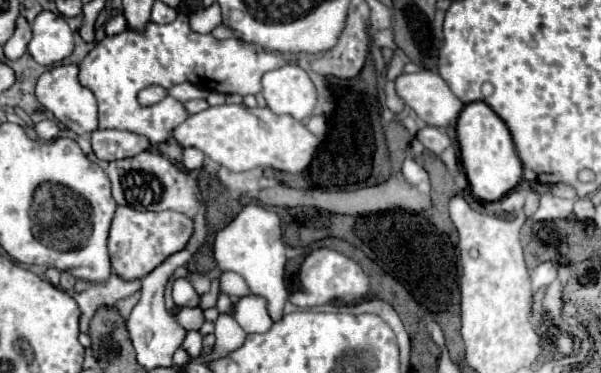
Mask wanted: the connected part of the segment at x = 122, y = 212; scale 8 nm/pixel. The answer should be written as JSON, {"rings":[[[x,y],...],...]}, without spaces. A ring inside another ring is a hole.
{"rings":[[[117,207],[109,229],[109,255],[113,271],[123,281],[143,279],[171,253],[181,251],[187,245],[193,227],[193,221],[183,213],[137,213],[135,209]]]}

